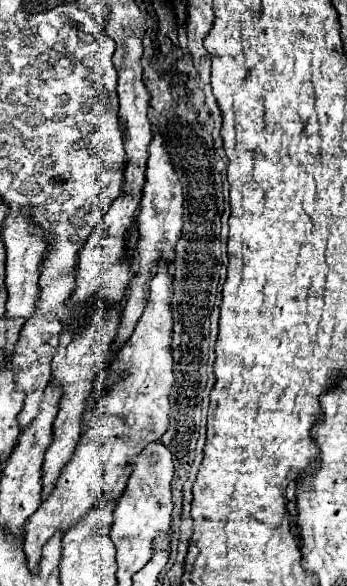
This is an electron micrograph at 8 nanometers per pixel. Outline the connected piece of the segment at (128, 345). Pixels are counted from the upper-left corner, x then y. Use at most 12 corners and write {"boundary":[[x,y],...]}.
{"boundary":[[165,258],[71,460],[25,522],[43,544],[119,498],[169,426],[173,274]]}

